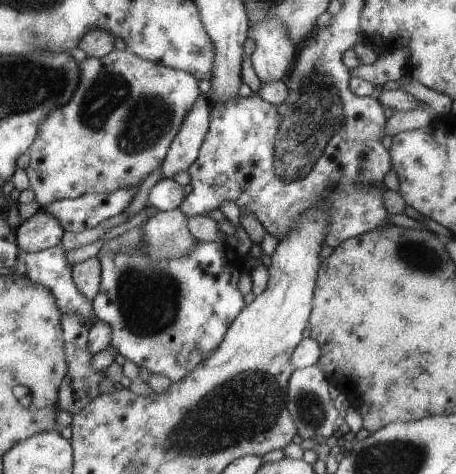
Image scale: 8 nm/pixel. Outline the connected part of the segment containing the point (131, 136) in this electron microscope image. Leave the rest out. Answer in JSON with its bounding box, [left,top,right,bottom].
[27,48,199,207]

